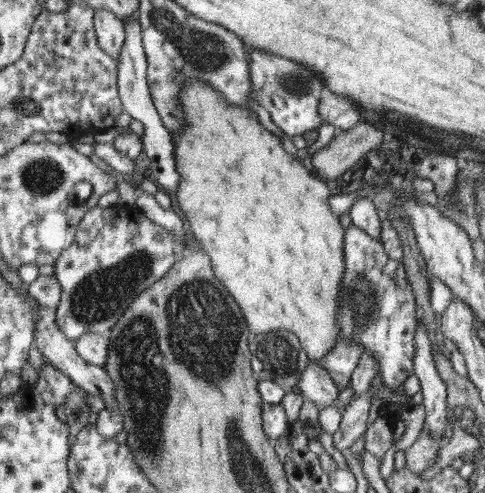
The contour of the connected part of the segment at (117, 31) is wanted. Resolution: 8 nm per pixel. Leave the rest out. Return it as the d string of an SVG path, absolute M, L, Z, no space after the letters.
M97 10L94 12L94 24L100 46L114 61L120 61L120 51L126 38L123 22L110 10Z

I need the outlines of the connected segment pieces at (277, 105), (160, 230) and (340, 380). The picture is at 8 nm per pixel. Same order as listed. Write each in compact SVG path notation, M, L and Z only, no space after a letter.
M247 46L247 50L252 58L250 69L252 98L262 108L268 110L272 122L290 137L302 135L308 130L318 130L322 124L318 104L322 92L327 90L323 78L304 63L252 46Z
M116 204L107 208L96 206L88 210L75 234L74 244L64 249L53 264L54 275L61 286L60 302L54 318L58 329L74 342L86 333L109 331L118 324L132 301L156 281L164 278L168 270L183 258L186 251L182 240L174 238L164 227L152 222L136 206L131 209L126 205Z
M340 340L334 349L320 359L320 364L332 376L335 384L343 391L349 386L351 374L359 363L364 348L354 340Z

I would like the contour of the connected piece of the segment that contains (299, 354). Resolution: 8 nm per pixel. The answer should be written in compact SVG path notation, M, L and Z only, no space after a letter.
M279 330L257 334L254 342L251 342L251 351L252 367L259 374L260 380L274 380L287 391L296 389L298 377L309 360L296 333Z

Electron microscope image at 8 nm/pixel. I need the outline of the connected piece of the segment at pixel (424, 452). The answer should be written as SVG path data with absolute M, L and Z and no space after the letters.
M422 430L418 440L414 442L414 445L405 450L405 468L416 474L429 470L429 468L433 466L439 450L443 446L444 441L442 439L436 441Z

